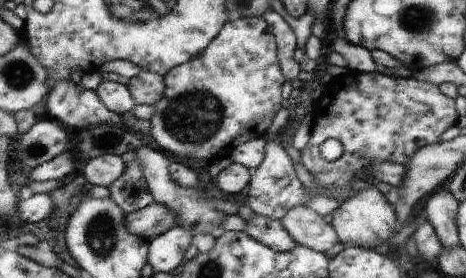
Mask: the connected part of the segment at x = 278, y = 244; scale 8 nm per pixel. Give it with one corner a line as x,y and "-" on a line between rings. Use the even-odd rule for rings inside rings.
251,216
245,222
243,232
251,236
255,242
261,242
269,250
275,250
275,252
289,252
295,248
295,240
287,234
281,222
271,220
267,216

